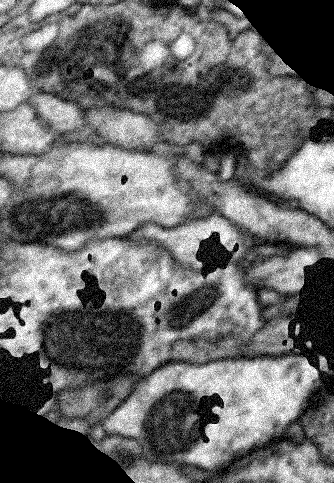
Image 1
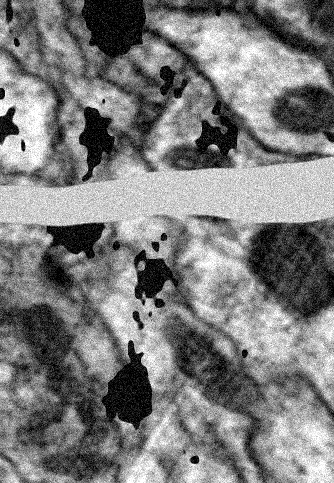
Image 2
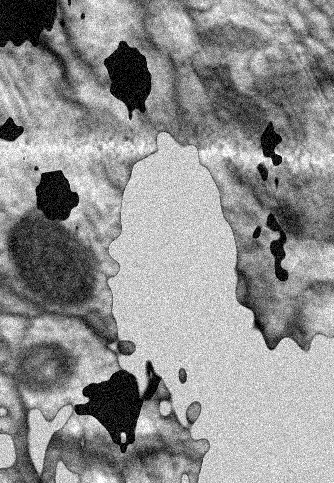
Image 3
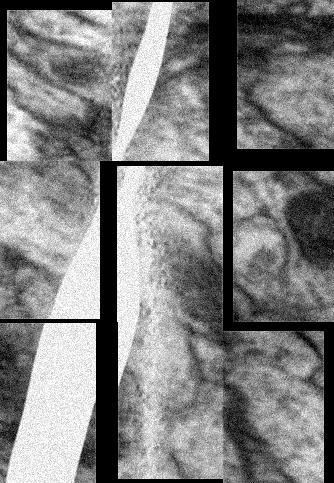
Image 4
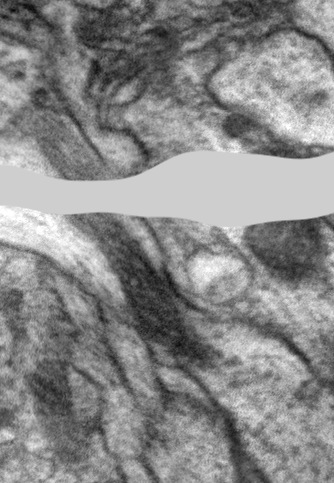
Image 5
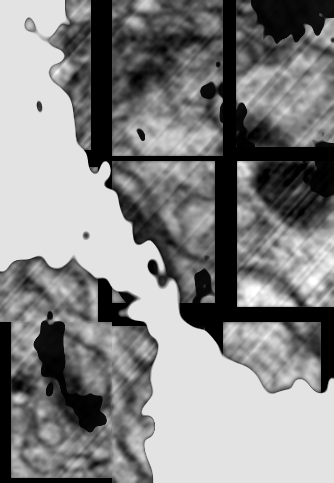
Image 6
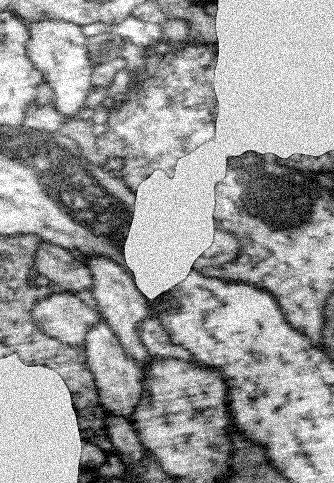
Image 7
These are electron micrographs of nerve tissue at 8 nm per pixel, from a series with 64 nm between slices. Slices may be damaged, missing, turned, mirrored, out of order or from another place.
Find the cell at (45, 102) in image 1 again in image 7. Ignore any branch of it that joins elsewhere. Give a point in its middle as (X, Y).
(64, 317)

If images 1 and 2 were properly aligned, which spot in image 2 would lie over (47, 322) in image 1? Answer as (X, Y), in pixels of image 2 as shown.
(304, 317)

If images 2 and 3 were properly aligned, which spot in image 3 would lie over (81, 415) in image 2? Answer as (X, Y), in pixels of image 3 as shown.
(233, 85)

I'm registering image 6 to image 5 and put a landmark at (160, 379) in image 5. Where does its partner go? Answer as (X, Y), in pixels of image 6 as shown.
(141, 358)

